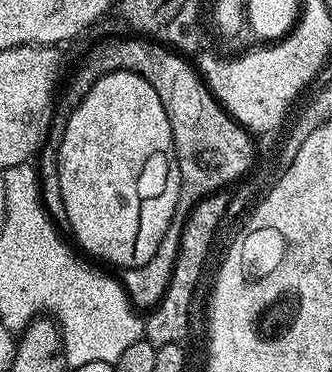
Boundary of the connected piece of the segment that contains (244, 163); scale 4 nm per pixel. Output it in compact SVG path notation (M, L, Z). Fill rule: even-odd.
M147 36L131 37L135 38L103 38L93 43L83 63L76 68L67 86L67 94L60 93L54 103L51 127L47 129L43 149L37 155L39 187L43 189L43 204L52 219L65 219L65 204L59 191L59 140L65 136L65 124L69 124L72 109L81 104L89 88L93 88L93 84L109 72L124 70L149 80L157 96L161 96L161 104L165 104L165 116L169 116L171 134L179 134L179 145L175 147L179 175L187 178L187 182L181 182L179 189L183 193L183 206L177 206L176 210L189 213L203 196L227 190L232 183L240 181L256 161L257 153L251 135L213 97L202 74L184 55L162 41L151 42L155 40Z

